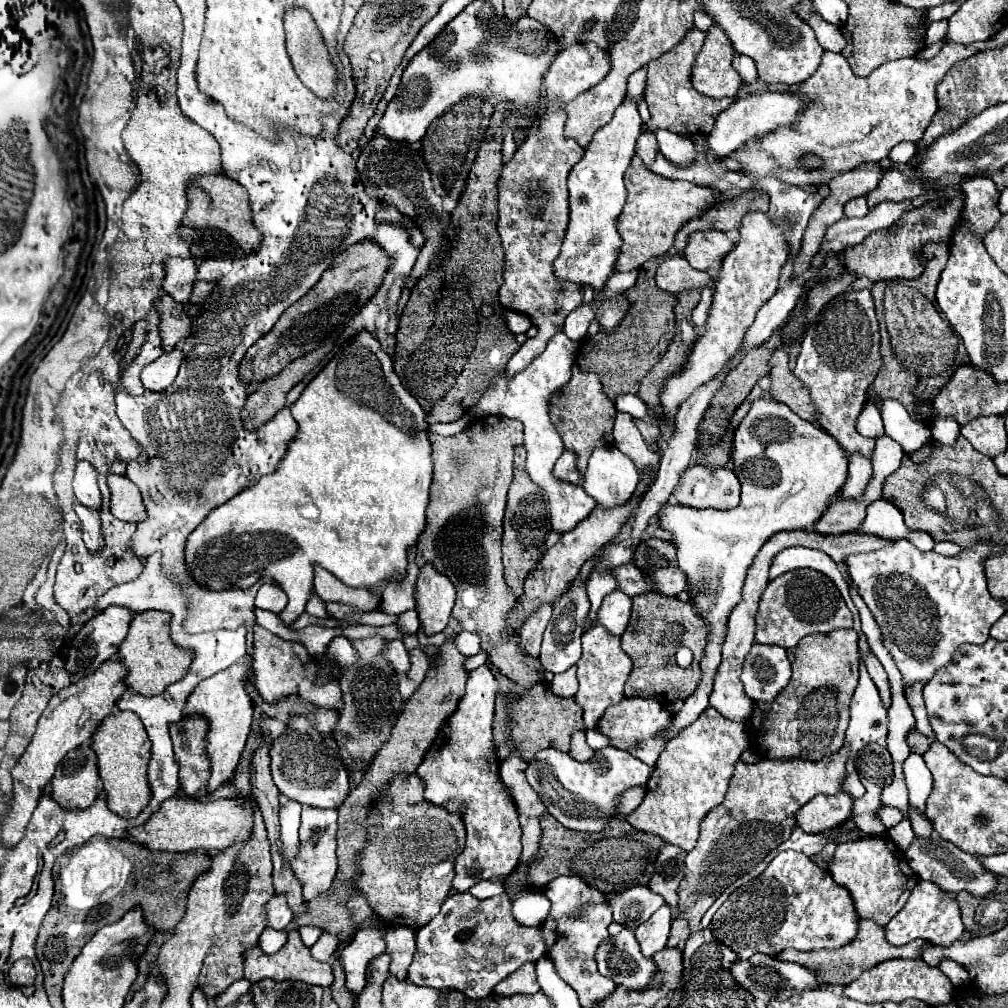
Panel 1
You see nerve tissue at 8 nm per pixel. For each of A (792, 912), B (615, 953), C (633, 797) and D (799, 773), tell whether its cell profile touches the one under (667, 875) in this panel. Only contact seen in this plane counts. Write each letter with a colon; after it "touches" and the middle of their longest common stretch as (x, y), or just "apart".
A: apart
B: apart
C: apart
D: touches (680, 883)

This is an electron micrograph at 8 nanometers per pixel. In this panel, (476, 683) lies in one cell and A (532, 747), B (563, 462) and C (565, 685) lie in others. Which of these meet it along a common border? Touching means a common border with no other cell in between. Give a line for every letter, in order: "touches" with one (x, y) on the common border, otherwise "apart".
A: touches (494, 713)
B: apart
C: apart

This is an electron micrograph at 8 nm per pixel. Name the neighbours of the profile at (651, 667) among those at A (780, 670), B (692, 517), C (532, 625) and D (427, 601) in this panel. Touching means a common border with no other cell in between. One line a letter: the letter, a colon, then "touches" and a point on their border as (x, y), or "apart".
A: apart
B: touches (704, 645)
C: apart
D: apart

